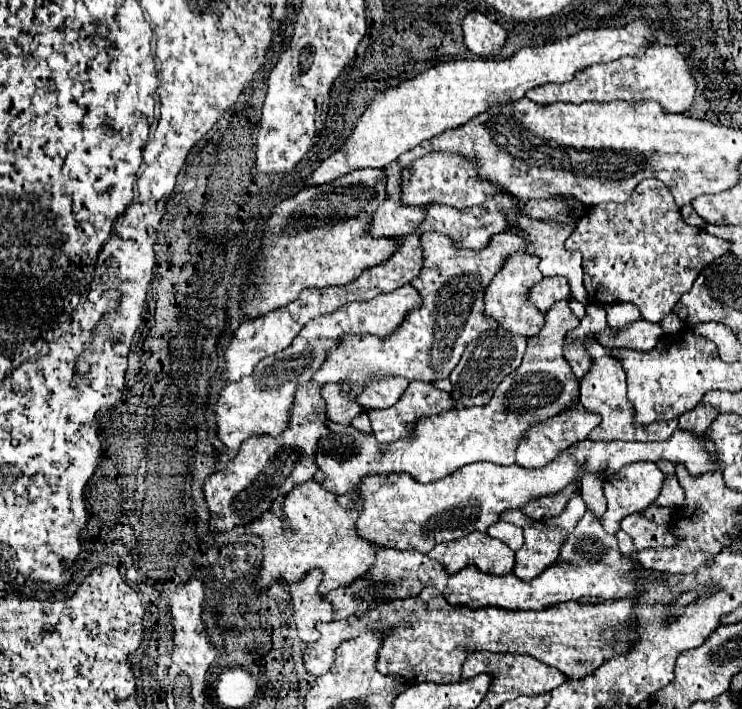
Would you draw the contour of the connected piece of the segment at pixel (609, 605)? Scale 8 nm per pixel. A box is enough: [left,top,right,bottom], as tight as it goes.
[304,589,638,685]

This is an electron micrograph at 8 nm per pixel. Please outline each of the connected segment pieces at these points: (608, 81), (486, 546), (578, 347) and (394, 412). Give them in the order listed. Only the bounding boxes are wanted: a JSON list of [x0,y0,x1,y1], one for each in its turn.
[[526,45,696,113],[428,531,514,575],[564,341,594,381],[368,381,454,443]]

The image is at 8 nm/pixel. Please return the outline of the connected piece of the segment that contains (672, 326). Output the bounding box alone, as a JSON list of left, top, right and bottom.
[660,313,684,335]

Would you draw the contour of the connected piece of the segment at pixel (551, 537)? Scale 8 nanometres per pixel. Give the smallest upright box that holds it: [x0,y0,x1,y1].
[516,493,586,581]

